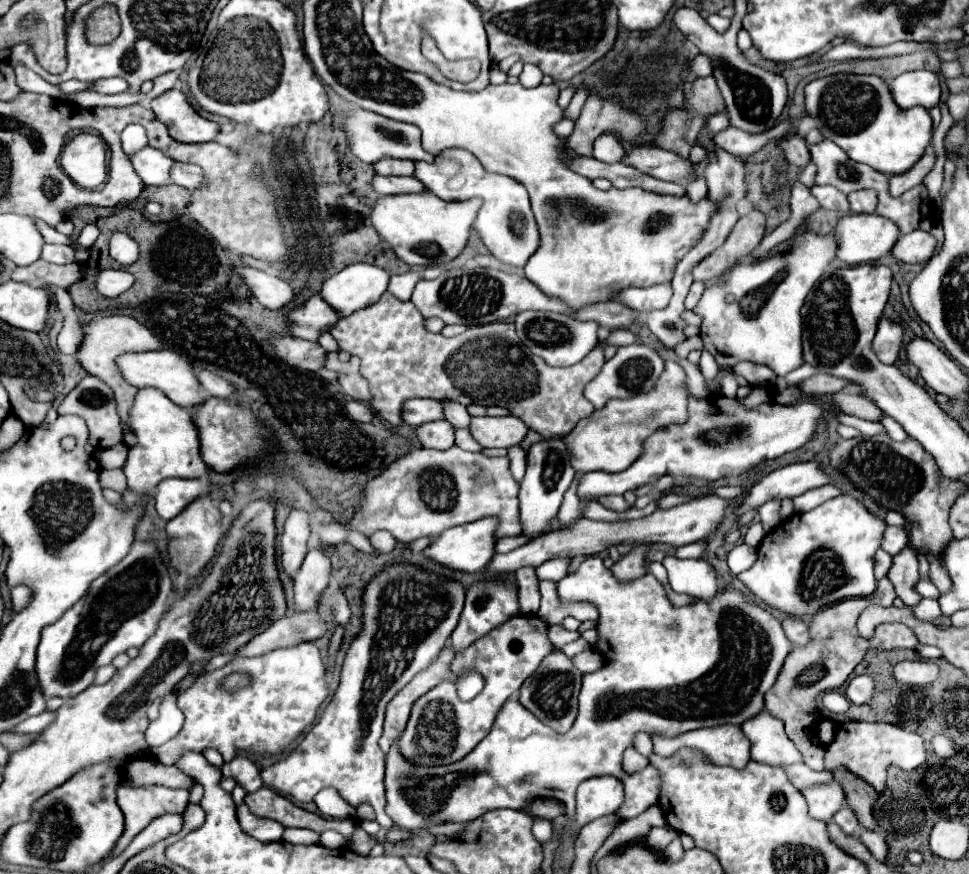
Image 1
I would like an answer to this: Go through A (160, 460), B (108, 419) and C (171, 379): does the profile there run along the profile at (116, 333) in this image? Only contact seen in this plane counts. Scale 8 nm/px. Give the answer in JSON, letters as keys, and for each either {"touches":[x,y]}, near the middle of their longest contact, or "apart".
{"A":{"touches":[131,406]},"B":{"touches":[112,392]},"C":{"touches":[131,351]}}

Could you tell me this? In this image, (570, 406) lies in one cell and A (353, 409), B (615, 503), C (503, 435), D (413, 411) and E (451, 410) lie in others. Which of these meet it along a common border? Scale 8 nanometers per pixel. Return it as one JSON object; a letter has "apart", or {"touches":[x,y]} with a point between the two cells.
{"A":{"touches":[370,408]},"B":"apart","C":{"touches":[520,419]},"D":{"touches":[415,398]},"E":{"touches":[454,401]}}

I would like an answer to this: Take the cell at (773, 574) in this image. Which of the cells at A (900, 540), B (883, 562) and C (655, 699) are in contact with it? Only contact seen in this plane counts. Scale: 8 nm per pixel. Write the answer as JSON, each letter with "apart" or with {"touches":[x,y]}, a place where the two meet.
{"A":{"touches":[883,536]},"B":{"touches":[873,565]},"C":{"touches":[755,597]}}

